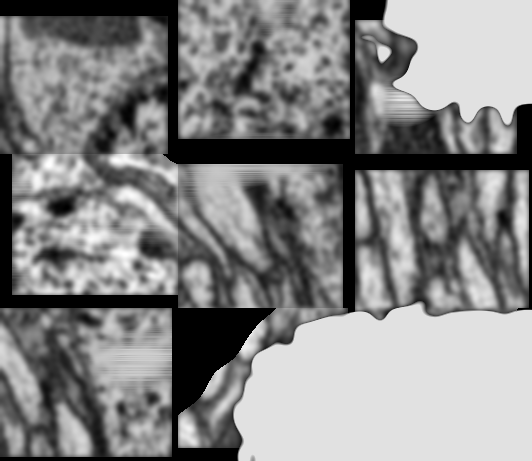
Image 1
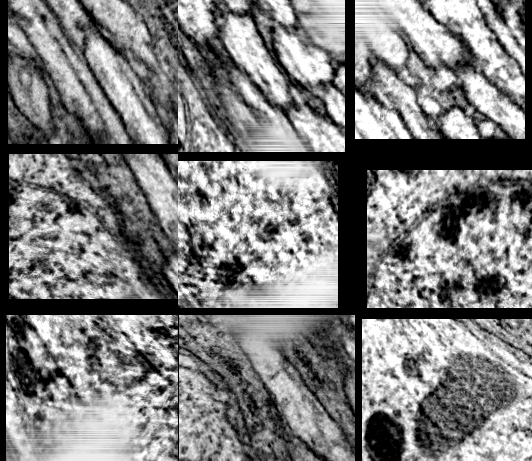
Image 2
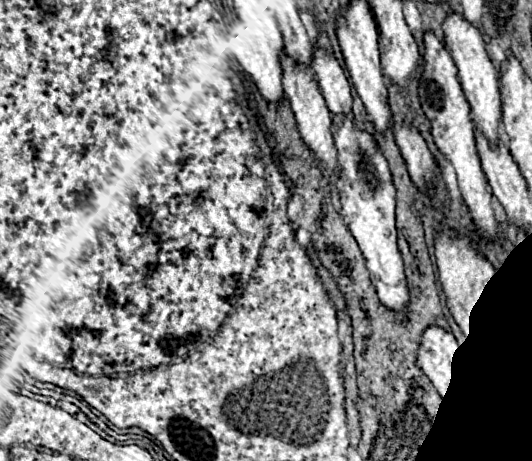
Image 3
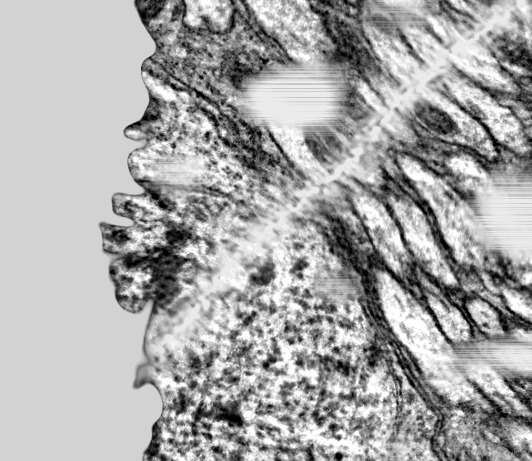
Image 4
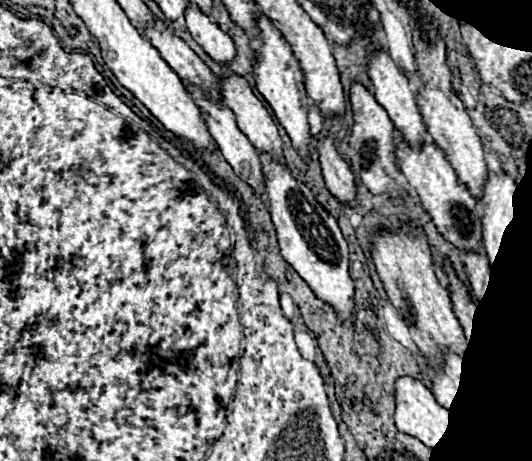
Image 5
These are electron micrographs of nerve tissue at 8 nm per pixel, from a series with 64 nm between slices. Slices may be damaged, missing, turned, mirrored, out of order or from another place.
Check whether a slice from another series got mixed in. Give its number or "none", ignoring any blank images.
none

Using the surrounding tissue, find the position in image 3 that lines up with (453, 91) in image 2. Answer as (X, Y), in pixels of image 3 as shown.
(332, 8)

